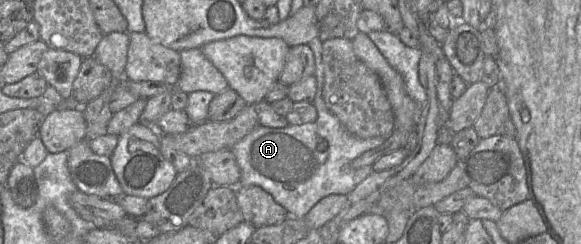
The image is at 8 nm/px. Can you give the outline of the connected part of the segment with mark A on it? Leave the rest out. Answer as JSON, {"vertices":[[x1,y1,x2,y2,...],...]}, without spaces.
{"vertices":[[319,37,308,43,315,59,317,90,313,103,317,110,316,121,289,124,283,128,259,125,232,148,241,170,239,186,260,186,287,210,290,217,297,219,303,219,321,199,329,195,349,194,356,187,352,161,386,140,383,137,361,139,354,136,327,108,323,99,322,44]]}

